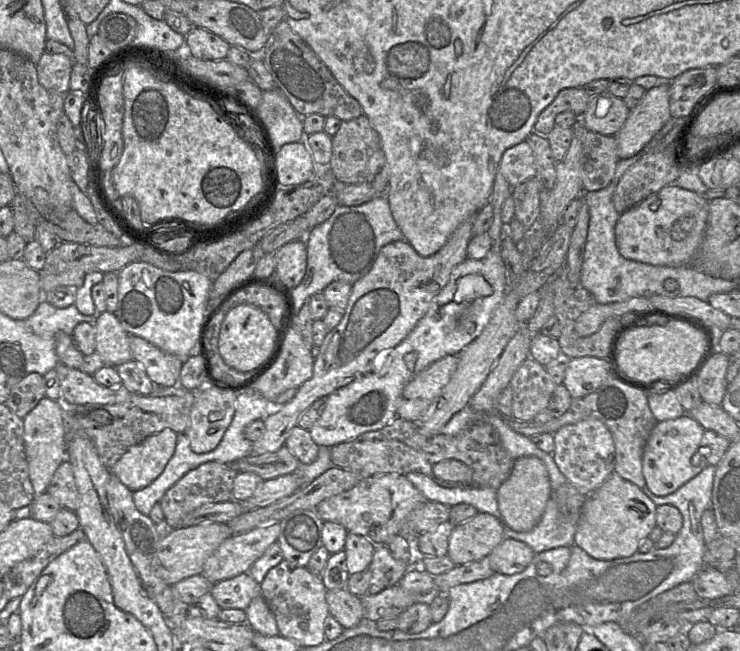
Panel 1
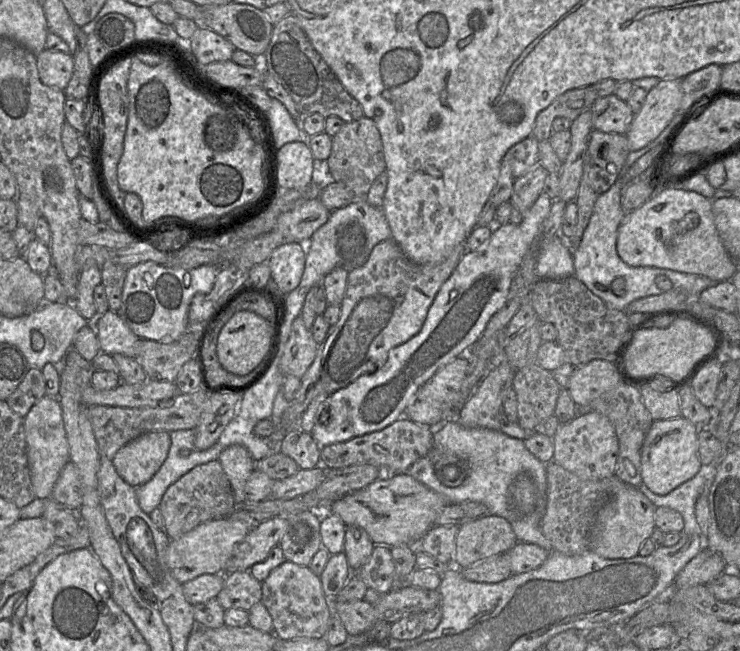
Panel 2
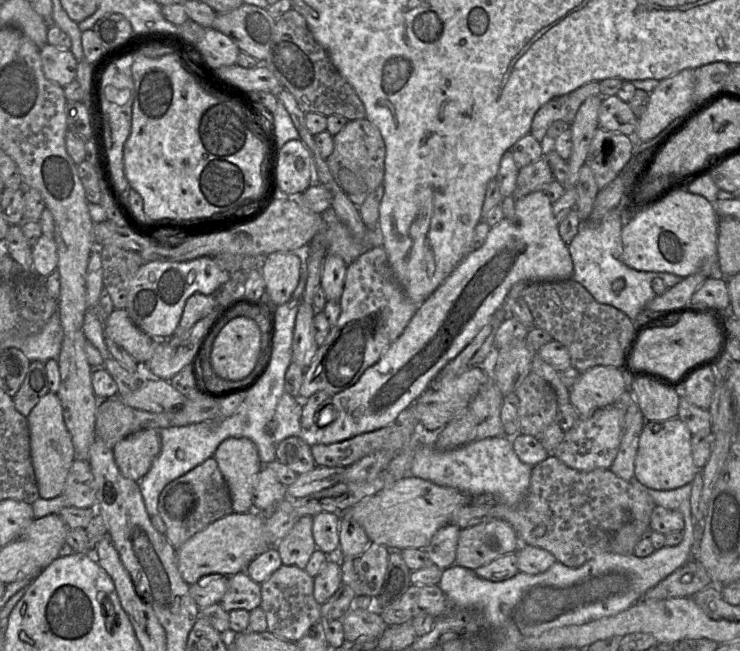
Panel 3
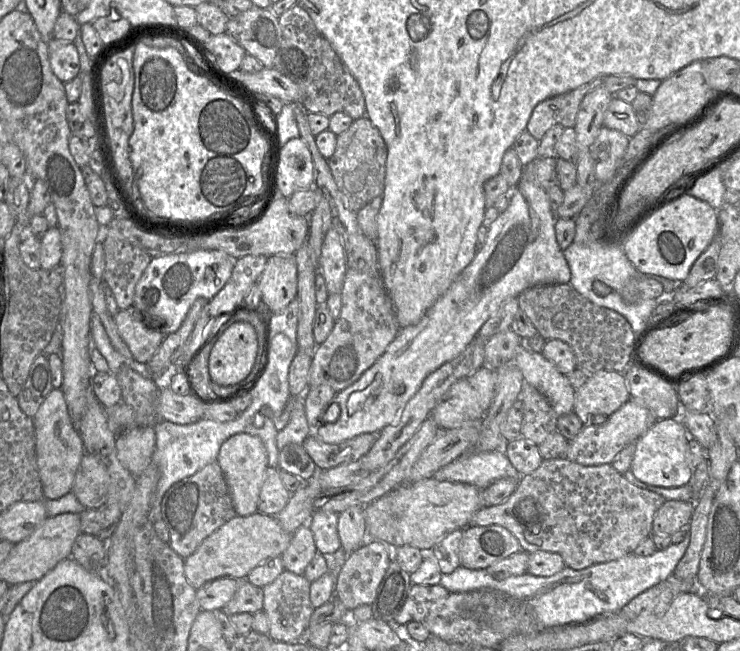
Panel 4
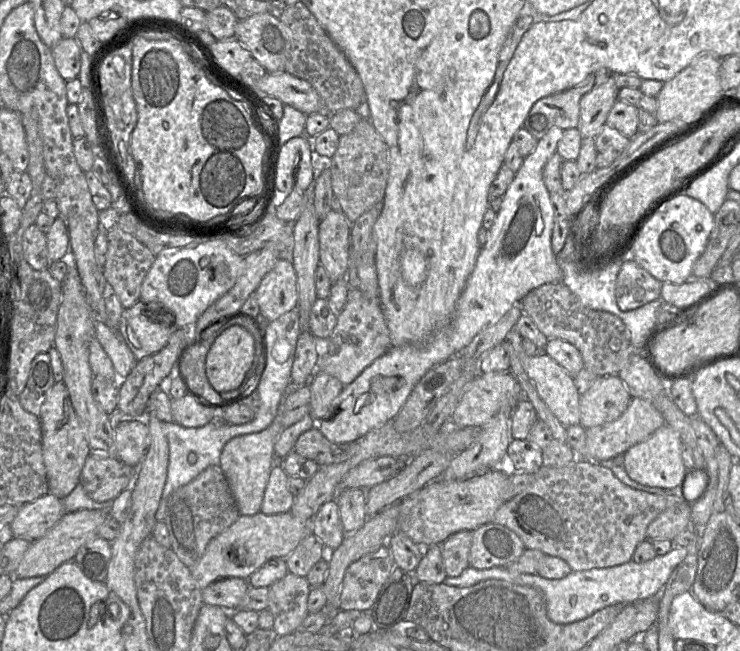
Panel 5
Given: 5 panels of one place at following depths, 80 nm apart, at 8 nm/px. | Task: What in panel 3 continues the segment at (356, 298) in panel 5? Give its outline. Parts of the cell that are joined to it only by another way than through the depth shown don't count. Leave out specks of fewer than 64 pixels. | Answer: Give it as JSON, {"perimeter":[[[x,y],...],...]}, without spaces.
{"perimeter":[[[382,246],[370,249],[348,265],[339,302],[341,312],[338,320],[331,326],[323,344],[318,346],[310,365],[305,369],[302,386],[298,396],[295,397],[301,402],[318,391],[334,395],[354,385],[364,371],[379,361],[387,349],[399,338],[419,308],[407,298],[397,282]]]}

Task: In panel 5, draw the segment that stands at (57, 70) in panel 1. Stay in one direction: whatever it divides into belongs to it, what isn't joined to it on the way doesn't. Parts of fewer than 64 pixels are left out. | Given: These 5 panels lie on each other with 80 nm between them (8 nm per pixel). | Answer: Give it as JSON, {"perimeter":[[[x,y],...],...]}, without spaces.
{"perimeter":[[[63,37],[51,48],[55,66],[65,81],[78,78],[81,69],[82,49],[76,38]]]}

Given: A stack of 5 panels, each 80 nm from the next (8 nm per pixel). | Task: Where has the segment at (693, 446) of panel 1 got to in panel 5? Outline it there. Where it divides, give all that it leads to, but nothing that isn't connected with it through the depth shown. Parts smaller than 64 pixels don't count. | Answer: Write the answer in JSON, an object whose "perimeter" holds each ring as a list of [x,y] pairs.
{"perimeter":[[[665,424],[649,438],[629,448],[624,454],[623,467],[627,475],[637,483],[668,490],[679,490],[688,472],[681,456],[679,434]]]}

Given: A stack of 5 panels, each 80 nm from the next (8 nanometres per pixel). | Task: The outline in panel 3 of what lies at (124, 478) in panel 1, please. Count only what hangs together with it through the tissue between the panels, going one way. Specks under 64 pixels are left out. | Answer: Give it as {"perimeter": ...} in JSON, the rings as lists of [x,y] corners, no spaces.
{"perimeter":[[[142,429],[117,442],[113,448],[113,454],[121,474],[139,482],[149,471],[160,449],[159,430]]]}

